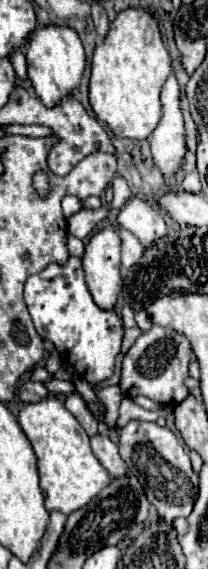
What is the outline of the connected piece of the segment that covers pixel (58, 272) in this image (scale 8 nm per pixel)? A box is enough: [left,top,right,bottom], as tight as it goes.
[24,256,124,386]

